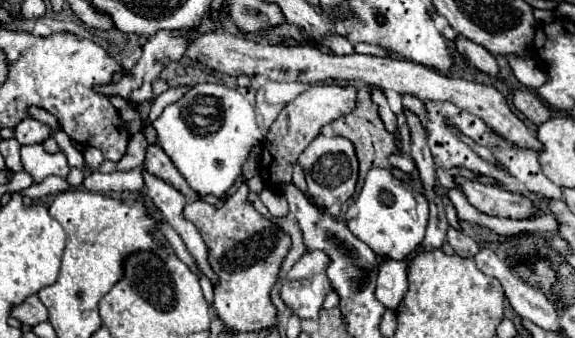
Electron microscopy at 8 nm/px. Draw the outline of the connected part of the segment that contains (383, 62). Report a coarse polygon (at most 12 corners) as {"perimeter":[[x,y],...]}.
{"perimeter":[[217,30],[186,55],[229,76],[363,80],[447,100],[515,146],[539,140],[487,84],[407,60],[271,46]]}

